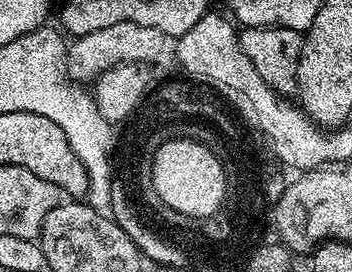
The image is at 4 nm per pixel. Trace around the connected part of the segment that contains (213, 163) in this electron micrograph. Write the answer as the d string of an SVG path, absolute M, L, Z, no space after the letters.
M174 138L167 140L154 151L151 161L151 185L158 195L158 203L168 207L171 212L184 213L190 218L204 218L223 210L226 202L226 174L227 168L204 144L197 138Z

